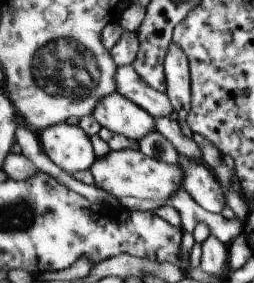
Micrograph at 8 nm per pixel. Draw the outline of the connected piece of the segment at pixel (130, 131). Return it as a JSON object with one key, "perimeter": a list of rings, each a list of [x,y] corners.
{"perimeter":[[[119,92],[99,101],[93,117],[103,128],[138,142],[149,133],[158,131],[156,117]]]}

